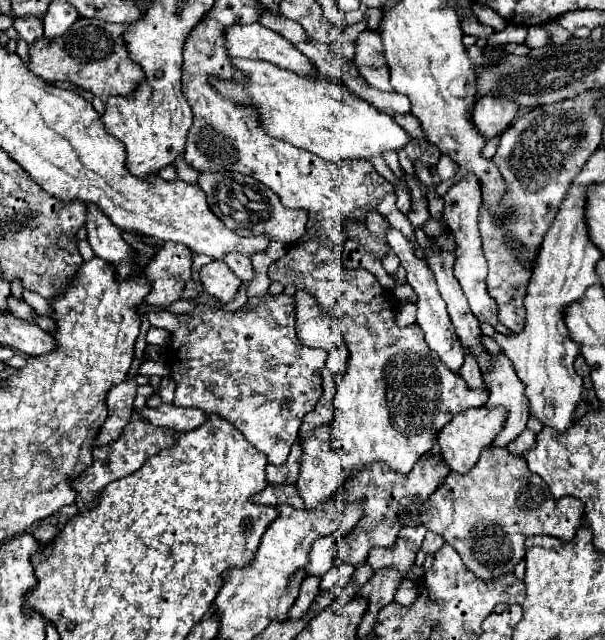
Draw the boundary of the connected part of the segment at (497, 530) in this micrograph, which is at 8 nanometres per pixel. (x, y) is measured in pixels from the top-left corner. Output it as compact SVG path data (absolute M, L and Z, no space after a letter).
M486 448L476 462L476 466L468 474L454 474L450 472L440 488L428 498L426 504L420 508L420 524L430 530L438 532L450 546L460 552L464 566L482 580L496 580L502 574L514 572L516 564L524 560L526 554L526 538L532 534L550 534L562 542L570 542L576 530L582 524L584 516L584 502L578 498L560 498L554 500L546 488L546 482L540 476L532 474L522 456L512 456L506 448Z

